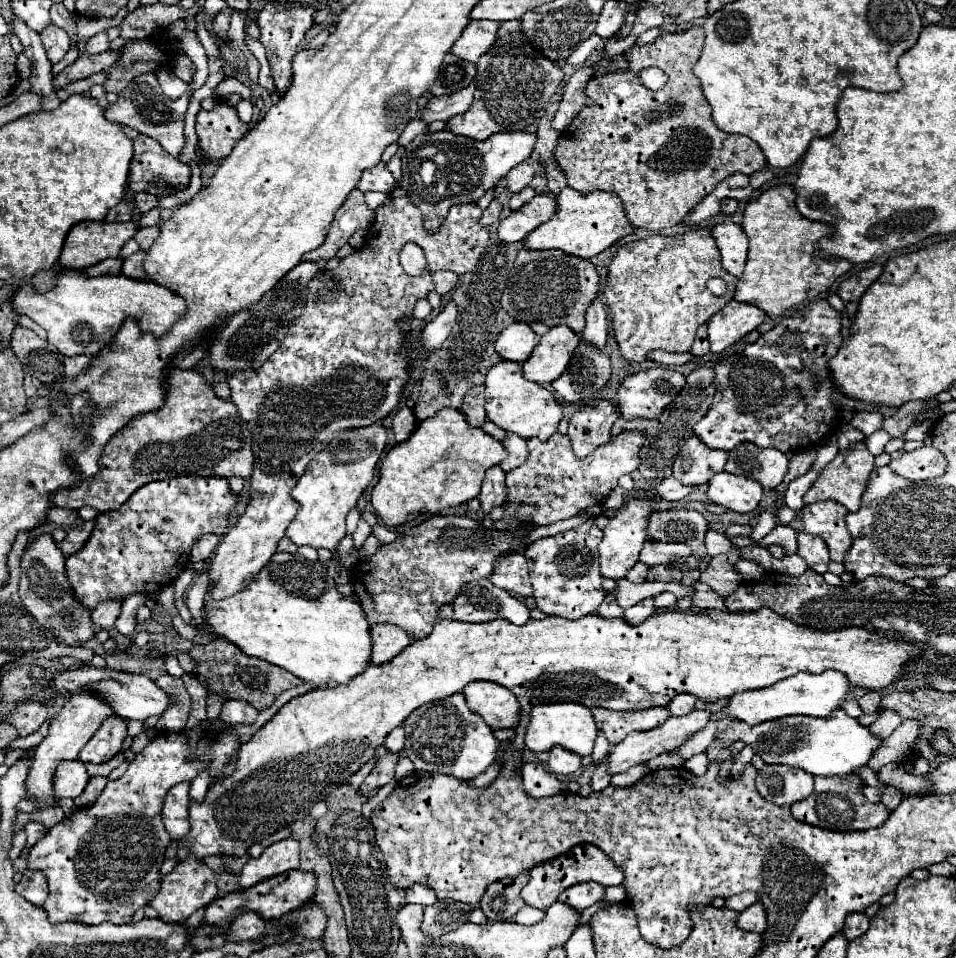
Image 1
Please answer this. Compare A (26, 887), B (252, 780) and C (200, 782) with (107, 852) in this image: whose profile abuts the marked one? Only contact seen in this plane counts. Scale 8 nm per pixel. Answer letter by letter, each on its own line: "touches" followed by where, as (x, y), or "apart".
A: touches (45, 879)
B: touches (234, 764)
C: touches (203, 768)

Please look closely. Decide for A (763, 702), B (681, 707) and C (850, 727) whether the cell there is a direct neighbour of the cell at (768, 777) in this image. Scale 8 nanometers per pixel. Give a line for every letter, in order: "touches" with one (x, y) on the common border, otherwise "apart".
A: apart
B: apart
C: touches (792, 765)

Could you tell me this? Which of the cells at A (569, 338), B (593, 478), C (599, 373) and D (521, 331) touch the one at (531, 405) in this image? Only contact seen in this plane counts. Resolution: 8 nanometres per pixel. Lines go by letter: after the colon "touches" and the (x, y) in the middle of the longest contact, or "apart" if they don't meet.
A: touches (529, 379)
B: touches (541, 439)
C: touches (556, 396)
D: touches (512, 361)

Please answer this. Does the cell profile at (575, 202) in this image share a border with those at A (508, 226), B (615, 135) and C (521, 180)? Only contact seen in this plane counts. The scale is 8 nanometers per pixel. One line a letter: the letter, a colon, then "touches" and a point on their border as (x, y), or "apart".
A: touches (543, 222)
B: touches (608, 192)
C: apart

